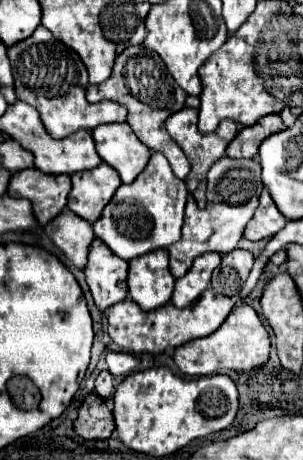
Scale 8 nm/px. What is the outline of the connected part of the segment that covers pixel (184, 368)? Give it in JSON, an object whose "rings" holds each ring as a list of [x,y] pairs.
{"rings":[[[248,304],[236,306],[224,324],[210,336],[192,340],[174,352],[174,362],[184,376],[210,376],[210,374],[226,374],[230,370],[246,372],[256,366],[262,366],[270,356],[270,336],[262,326],[260,316]]]}

